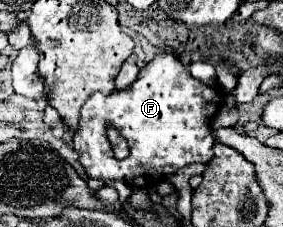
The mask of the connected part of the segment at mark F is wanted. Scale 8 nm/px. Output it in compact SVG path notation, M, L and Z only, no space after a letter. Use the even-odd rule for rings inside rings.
M163 51L139 71L139 79L131 87L111 95L89 95L81 107L79 129L73 135L79 163L93 179L121 179L137 189L157 185L187 163L209 163L215 145L211 121L225 95L227 93L219 85L207 85L191 77L179 57ZM107 125L115 125L115 129L127 139L131 149L127 159L117 161L113 157L105 135Z

